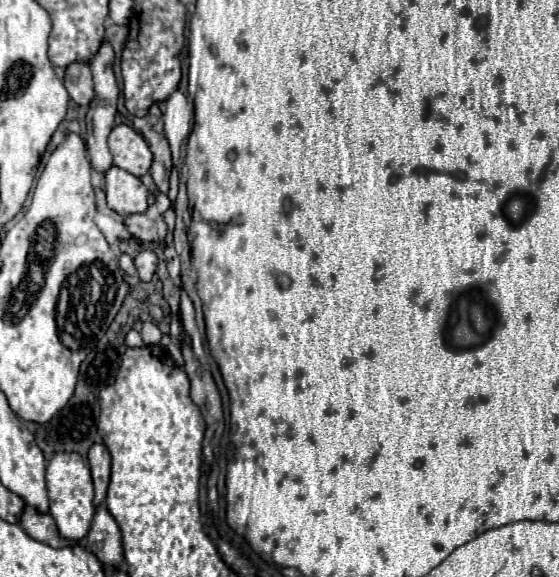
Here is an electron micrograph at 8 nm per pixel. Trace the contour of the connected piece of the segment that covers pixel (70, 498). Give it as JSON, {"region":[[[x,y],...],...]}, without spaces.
{"region":[[[76,452],[56,454],[46,468],[46,488],[48,488],[48,498],[50,498],[50,514],[56,520],[60,536],[68,540],[76,540],[76,542],[84,540],[90,530],[90,522],[96,508],[92,502],[94,500],[92,476],[88,472],[88,466],[82,462],[80,454]]]}

